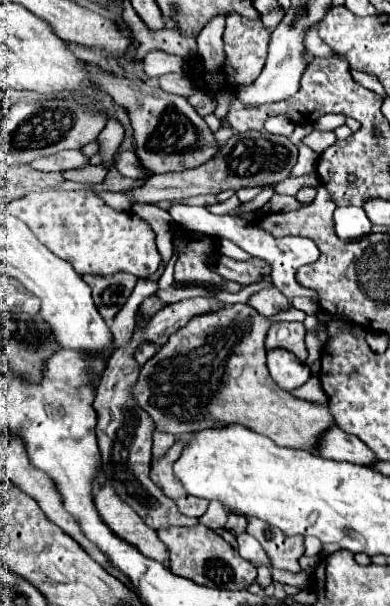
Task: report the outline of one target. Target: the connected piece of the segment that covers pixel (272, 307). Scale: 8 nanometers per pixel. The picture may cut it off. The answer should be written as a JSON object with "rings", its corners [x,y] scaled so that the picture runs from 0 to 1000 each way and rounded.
{"rings":[[[669,479],[638,495],[638,502],[659,508],[659,515],[669,515],[674,521],[705,521],[715,518],[715,512],[736,512],[746,498],[710,479]]]}

